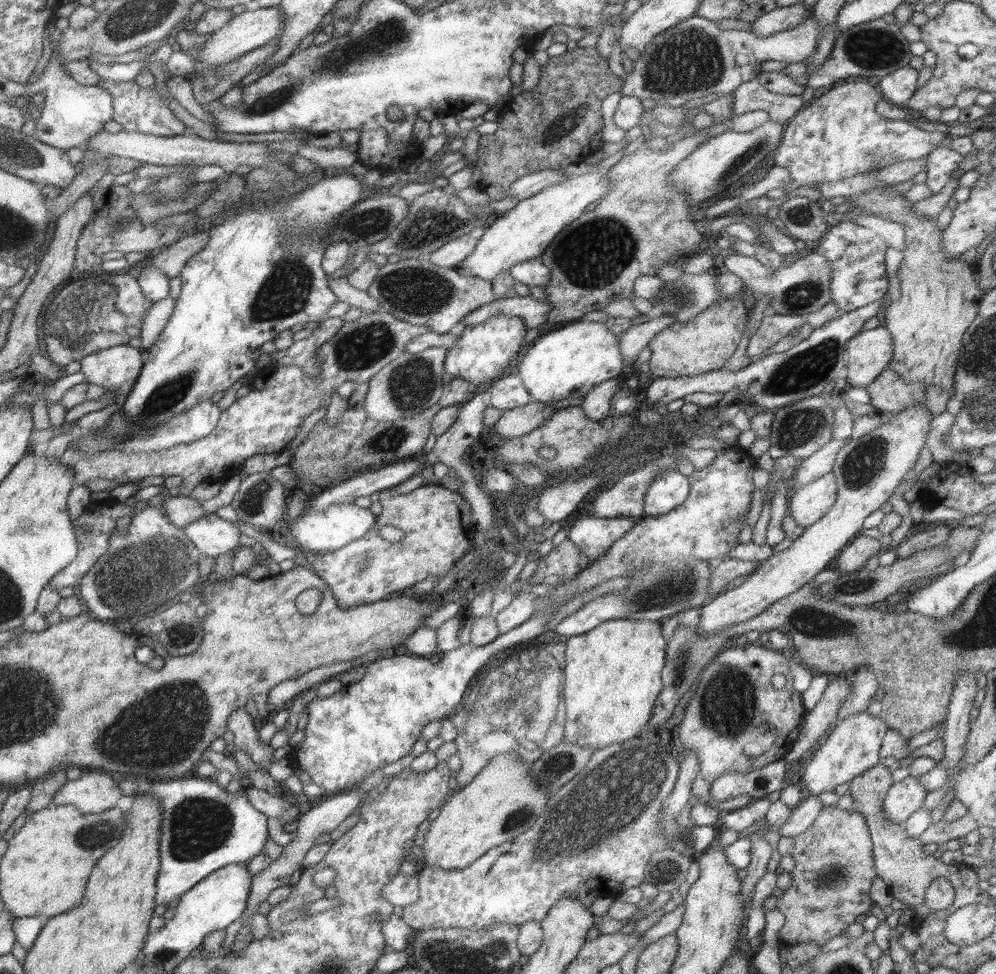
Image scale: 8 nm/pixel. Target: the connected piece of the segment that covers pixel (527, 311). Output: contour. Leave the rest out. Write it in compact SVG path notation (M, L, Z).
M529 295L525 297L496 299L487 302L479 308L475 308L473 312L469 312L467 316L463 316L457 325L466 327L467 325L477 325L489 318L489 315L509 315L511 317L519 317L523 319L525 328L535 328L539 324L545 322L545 316L551 312L551 303L546 300L534 300Z

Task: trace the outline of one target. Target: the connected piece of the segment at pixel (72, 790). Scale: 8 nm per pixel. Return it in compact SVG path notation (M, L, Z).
M83 770L75 780L68 780L53 795L51 806L73 805L83 814L99 814L115 807L121 789L115 778L97 770Z

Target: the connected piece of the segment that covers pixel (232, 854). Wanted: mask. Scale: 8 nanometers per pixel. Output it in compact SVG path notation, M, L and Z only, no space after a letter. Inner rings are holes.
M194 775L179 776L165 782L150 781L144 788L149 795L159 801L161 826L159 826L159 870L155 876L155 905L178 901L185 891L205 878L210 872L227 864L244 864L261 852L267 842L267 819L261 811L255 810L243 790L240 793L227 793L215 778L202 778Z

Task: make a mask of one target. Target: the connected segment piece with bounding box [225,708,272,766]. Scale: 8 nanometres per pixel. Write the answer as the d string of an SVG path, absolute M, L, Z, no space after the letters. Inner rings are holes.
M237 708L229 714L225 722L226 730L233 734L233 744L238 753L242 753L250 764L267 766L272 756L271 748L267 743L261 743L257 737L258 724L247 714L247 710Z

